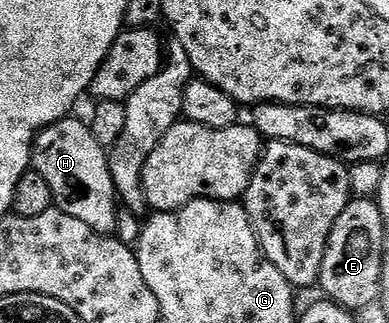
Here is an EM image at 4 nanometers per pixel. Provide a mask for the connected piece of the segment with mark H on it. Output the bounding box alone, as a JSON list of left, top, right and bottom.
[31,116,121,235]

